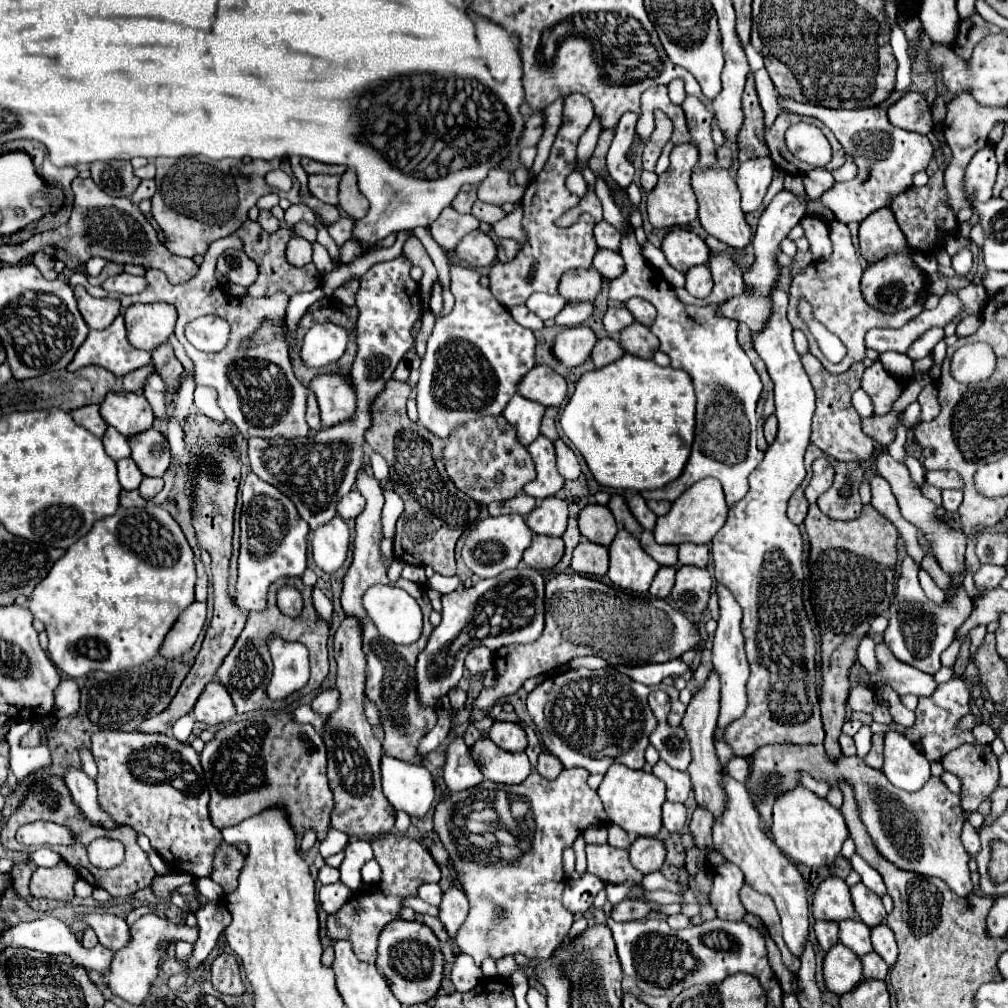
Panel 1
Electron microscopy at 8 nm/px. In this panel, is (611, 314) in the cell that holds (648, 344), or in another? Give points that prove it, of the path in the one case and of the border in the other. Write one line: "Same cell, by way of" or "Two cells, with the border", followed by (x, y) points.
Two cells, with the border (616, 337), (616, 335), (620, 334), (620, 331), (622, 331), (622, 329), (628, 328), (630, 325), (632, 325), (632, 323), (634, 323), (635, 320)

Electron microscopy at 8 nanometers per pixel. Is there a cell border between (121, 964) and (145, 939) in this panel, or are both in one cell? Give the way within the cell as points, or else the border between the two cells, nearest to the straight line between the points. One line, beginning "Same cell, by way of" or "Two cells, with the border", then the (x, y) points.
Same cell, by way of (132, 954)

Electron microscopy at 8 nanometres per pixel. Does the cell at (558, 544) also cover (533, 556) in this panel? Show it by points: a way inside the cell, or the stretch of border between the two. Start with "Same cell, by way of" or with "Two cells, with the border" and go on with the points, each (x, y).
Same cell, by way of (544, 550)

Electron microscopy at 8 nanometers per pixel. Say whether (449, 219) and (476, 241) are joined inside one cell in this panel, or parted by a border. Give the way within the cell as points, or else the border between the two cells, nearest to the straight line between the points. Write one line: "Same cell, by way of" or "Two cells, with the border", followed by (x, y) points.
Two cells, with the border (454, 252), (456, 245), (468, 233), (479, 229)

